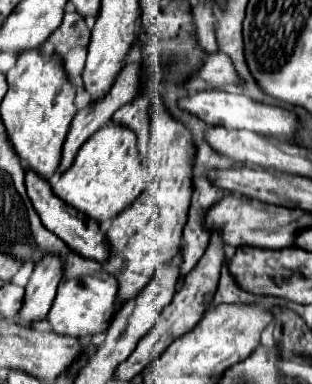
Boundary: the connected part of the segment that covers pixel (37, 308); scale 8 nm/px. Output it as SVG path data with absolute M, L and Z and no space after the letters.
M46 257L46 261L40 261L34 267L34 273L26 285L22 309L18 313L24 325L34 327L46 319L46 313L50 311L56 295L58 277L62 277L62 271L58 269L58 261L54 261L54 257Z

